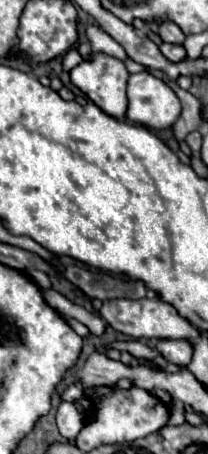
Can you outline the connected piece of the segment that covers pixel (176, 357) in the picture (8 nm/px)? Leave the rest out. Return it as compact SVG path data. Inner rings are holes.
M158 341L156 349L168 363L176 363L180 367L188 367L192 359L192 345L188 341Z

